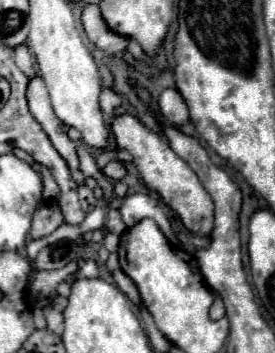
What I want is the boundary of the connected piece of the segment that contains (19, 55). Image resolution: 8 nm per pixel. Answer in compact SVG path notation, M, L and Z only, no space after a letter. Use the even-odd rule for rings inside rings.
M20 45L16 49L16 65L18 65L18 69L22 69L22 73L26 73L26 77L34 77L36 75L34 63L32 63L32 53L24 45Z

